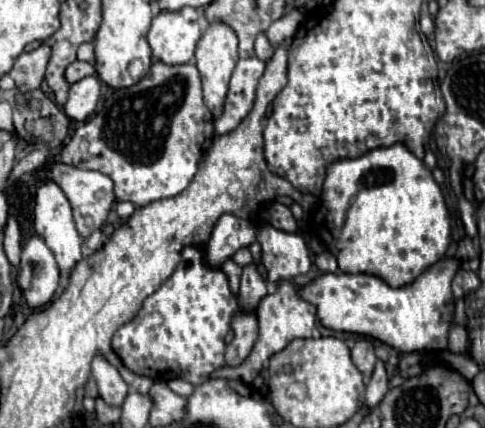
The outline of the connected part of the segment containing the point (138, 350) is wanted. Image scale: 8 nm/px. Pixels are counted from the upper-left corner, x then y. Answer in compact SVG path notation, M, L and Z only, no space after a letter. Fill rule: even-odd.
M187 247L182 254L183 261L177 265L169 281L143 301L141 311L129 323L115 331L111 347L123 365L137 375L163 383L171 379L185 379L193 385L201 385L213 371L225 365L225 335L239 303L229 289L225 273L205 265L201 247Z

